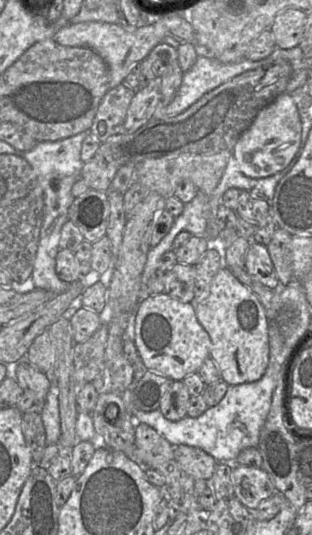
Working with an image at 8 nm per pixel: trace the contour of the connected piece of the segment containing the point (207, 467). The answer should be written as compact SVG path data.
M188 446L174 447L174 457L181 469L194 480L209 480L218 462L203 450Z

